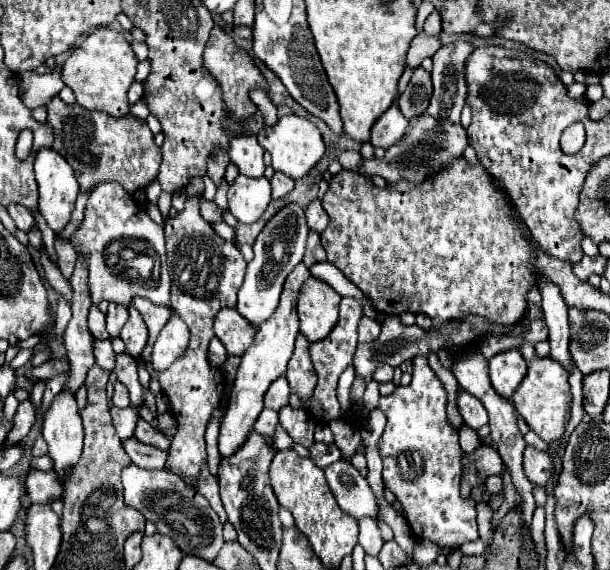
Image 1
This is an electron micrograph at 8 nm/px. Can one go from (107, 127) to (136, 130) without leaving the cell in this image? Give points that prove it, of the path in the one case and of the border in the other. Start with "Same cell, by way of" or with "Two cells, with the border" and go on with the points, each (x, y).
Same cell, by way of (112, 126)

